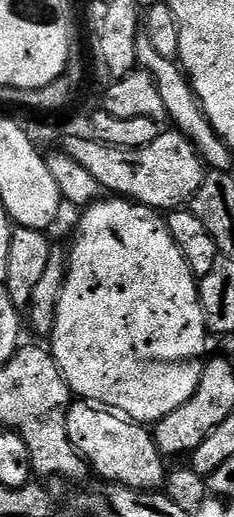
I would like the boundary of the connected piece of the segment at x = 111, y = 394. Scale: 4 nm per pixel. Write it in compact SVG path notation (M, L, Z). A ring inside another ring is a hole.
M104 197L99 203L92 204L81 215L84 216L76 227L76 240L72 243L72 251L70 247L66 255L68 276L64 282L62 297L58 301L58 317L50 336L50 350L56 359L56 364L62 369L73 396L103 405L141 425L155 425L162 417L174 413L183 403L190 401L190 397L200 384L200 374L204 368L201 360L205 358L204 350L208 347L210 332L200 304L197 276L193 275L186 257L182 257L170 233L165 216L161 212L153 211L150 207L144 207L141 203L134 203L123 197Z

